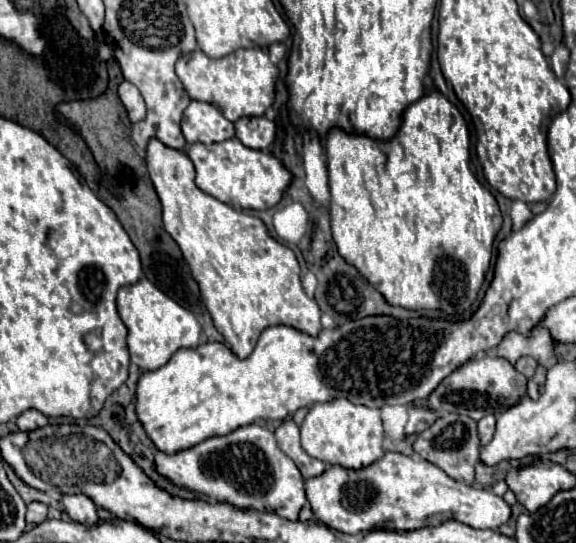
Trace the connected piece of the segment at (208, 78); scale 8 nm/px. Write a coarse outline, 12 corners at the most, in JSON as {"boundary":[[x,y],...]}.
{"boundary":[[260,48],[176,62],[192,100],[230,122],[272,106],[278,68]]}

